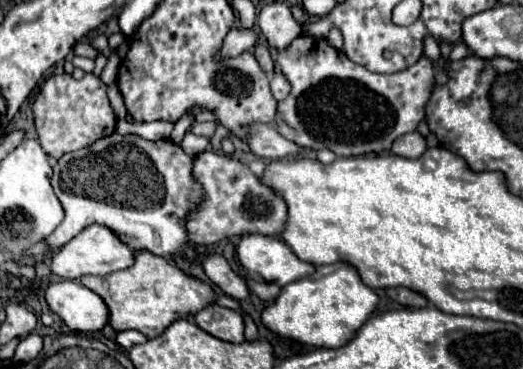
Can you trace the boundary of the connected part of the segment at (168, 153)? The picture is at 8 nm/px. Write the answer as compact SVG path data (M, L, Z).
M107 135L95 141L89 147L83 147L75 153L65 153L53 167L53 189L59 197L65 219L53 231L53 235L45 241L49 247L61 247L79 235L85 227L93 223L107 225L123 243L131 245L133 249L147 249L155 255L171 257L185 253L193 257L193 249L187 241L185 229L185 213L193 209L203 199L201 185L191 177L191 157L173 141L147 141L139 135Z

